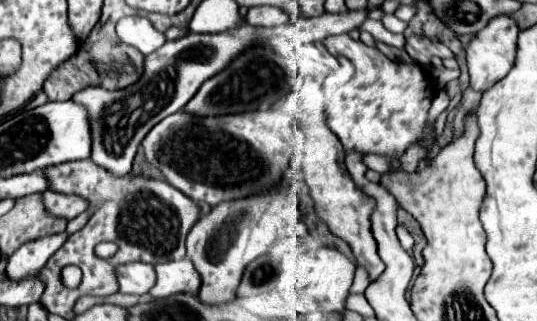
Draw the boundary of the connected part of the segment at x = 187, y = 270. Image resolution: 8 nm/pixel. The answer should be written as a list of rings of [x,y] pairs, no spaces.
[[[186,253],[184,259],[154,265],[154,269],[156,269],[156,285],[148,291],[154,299],[170,297],[180,291],[198,293],[200,289],[200,277]]]

